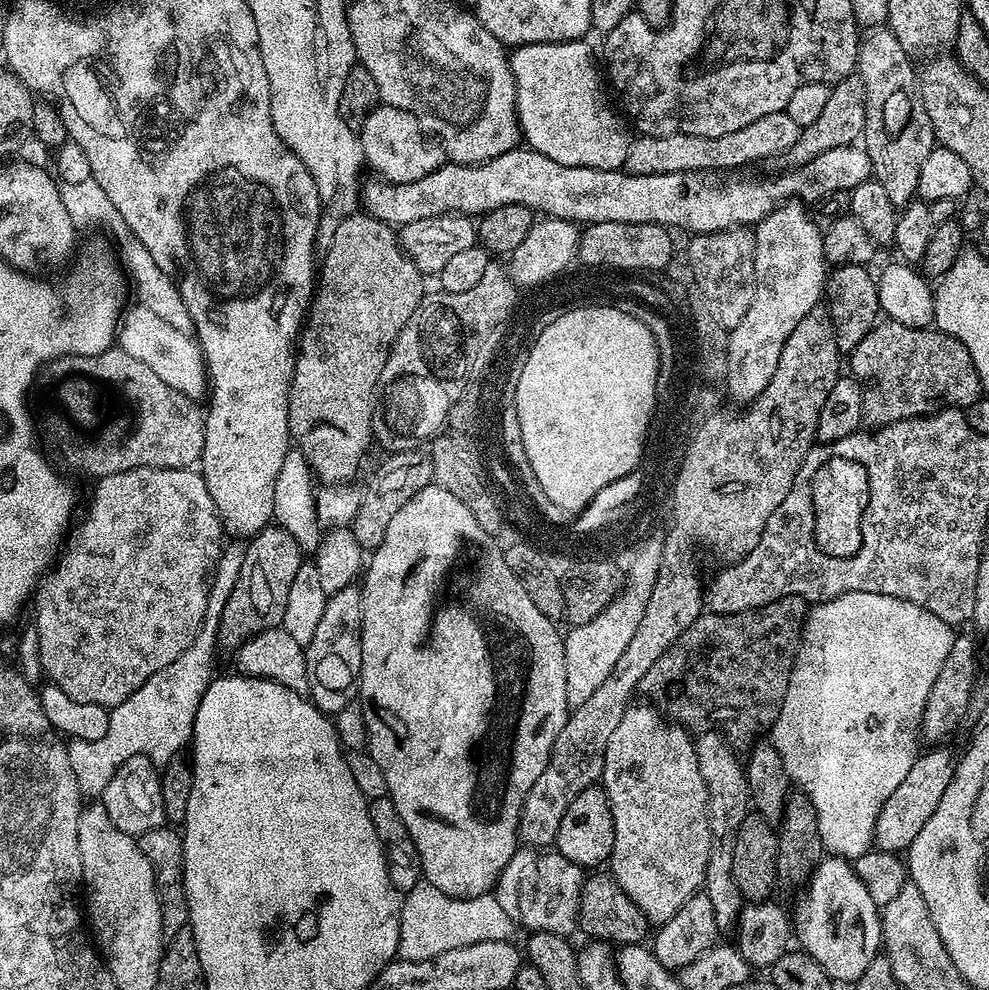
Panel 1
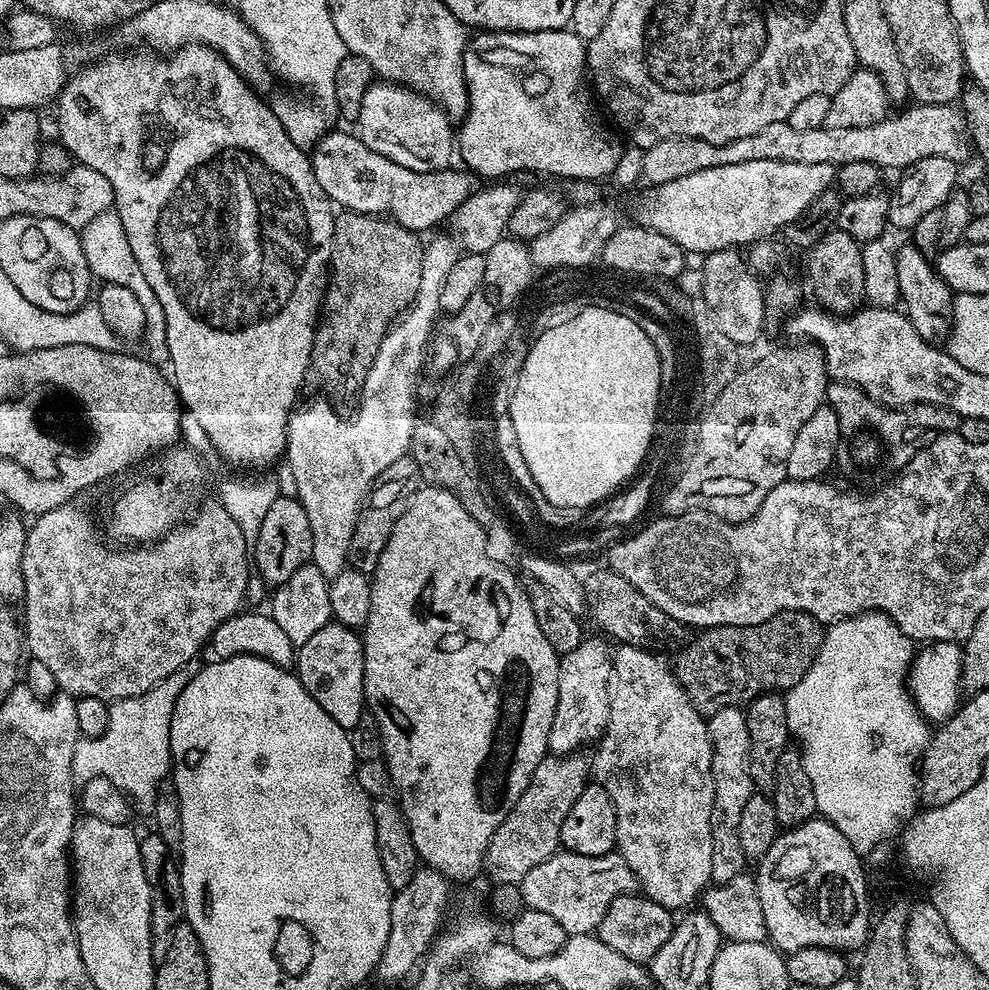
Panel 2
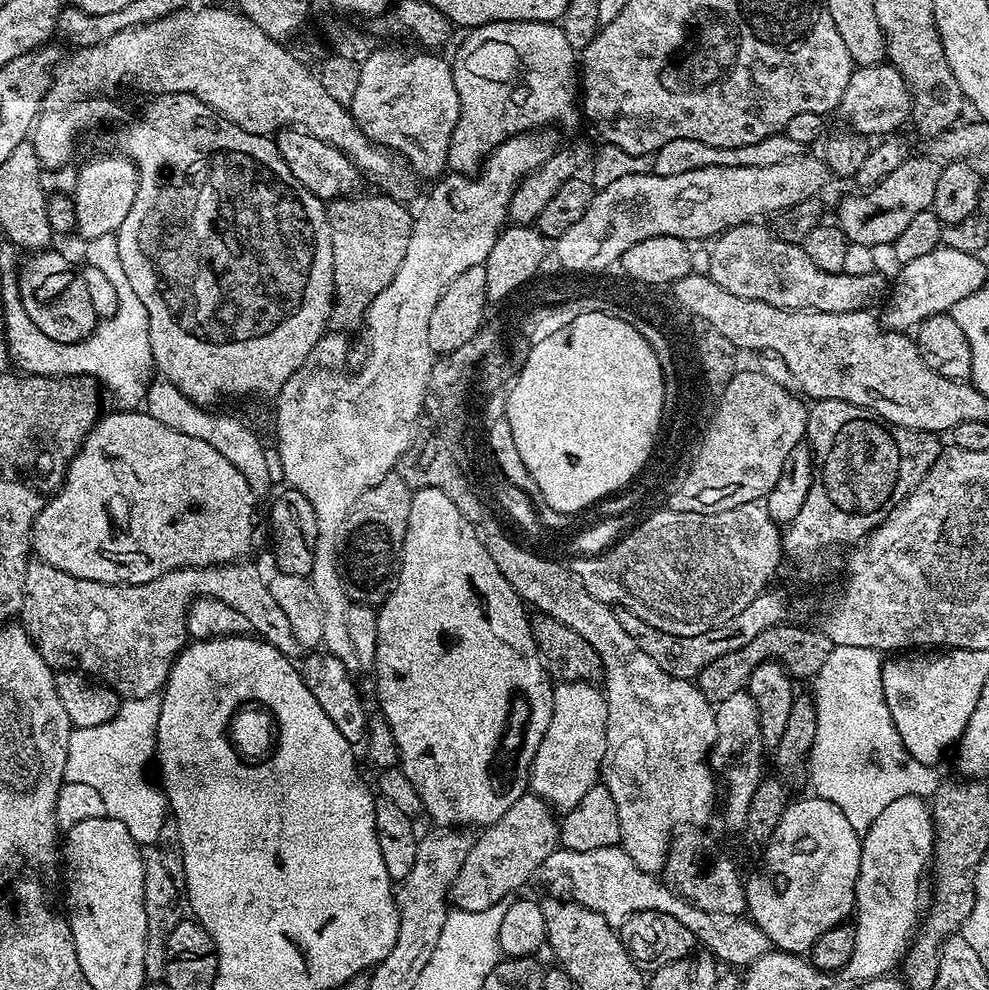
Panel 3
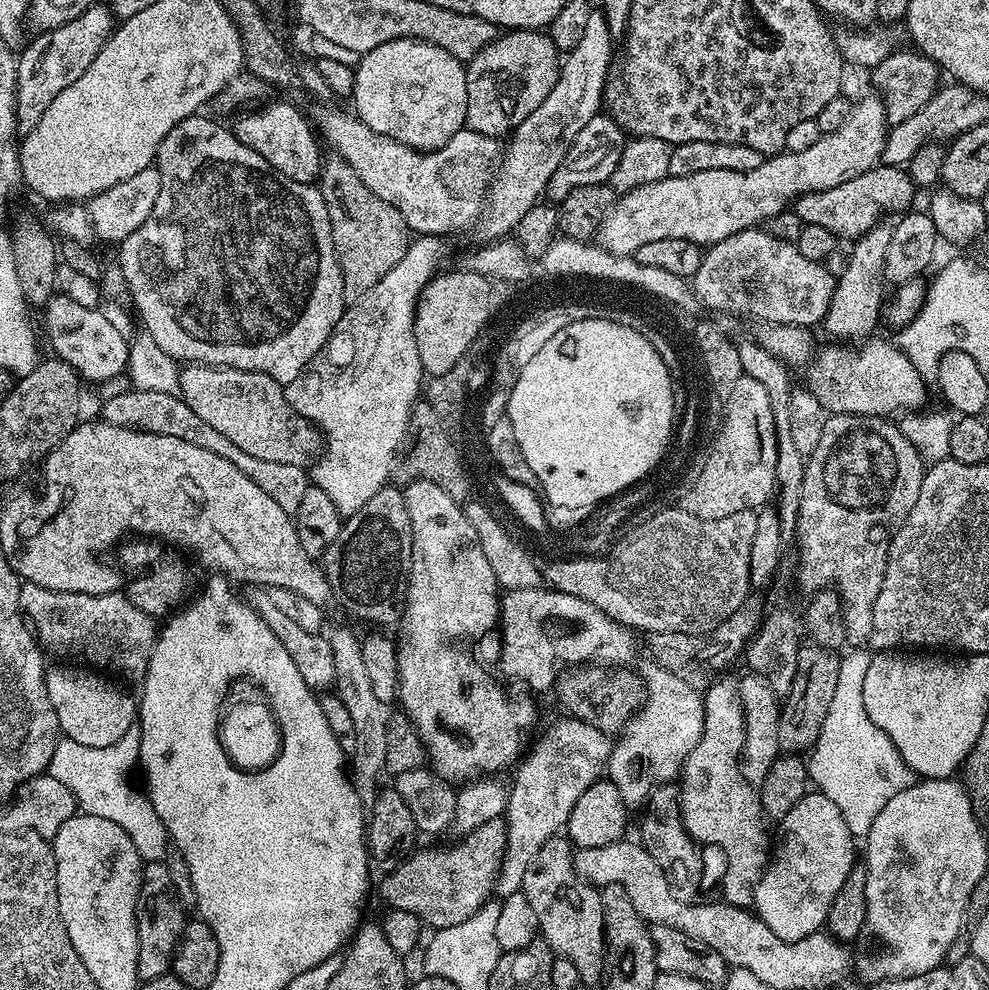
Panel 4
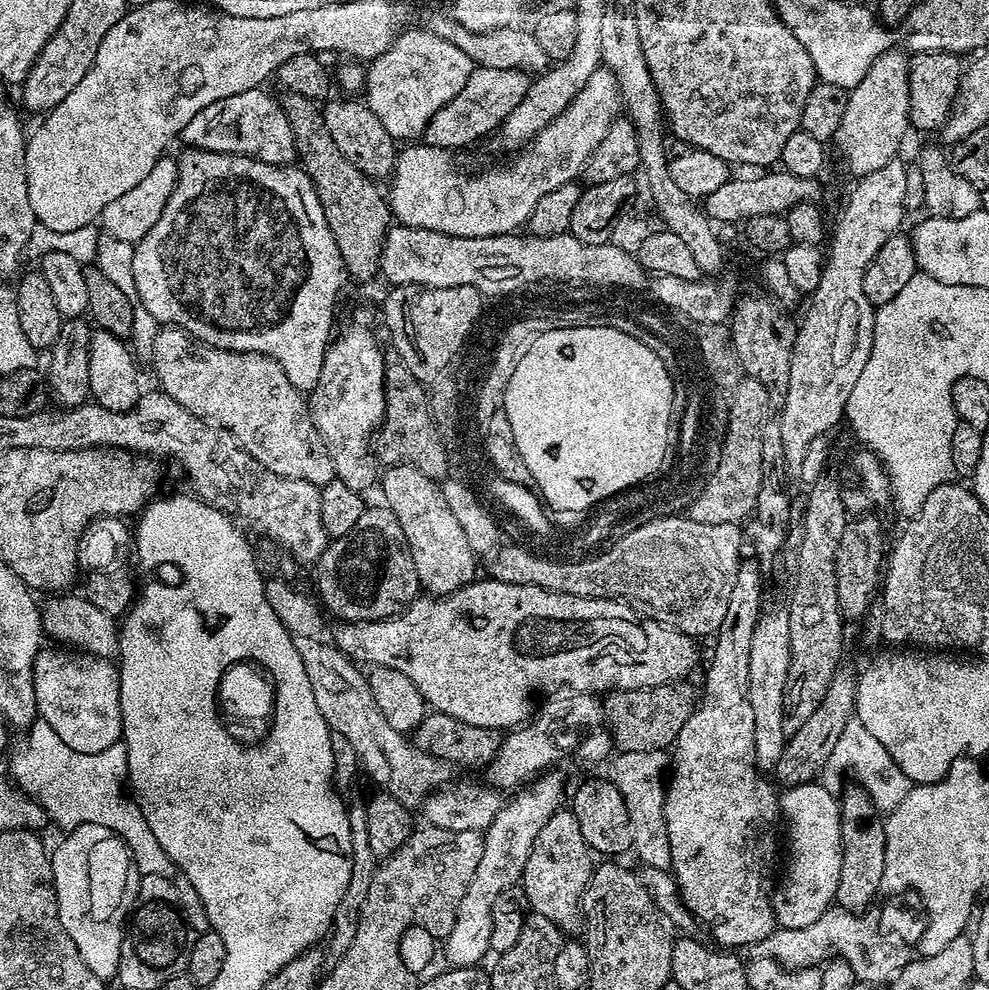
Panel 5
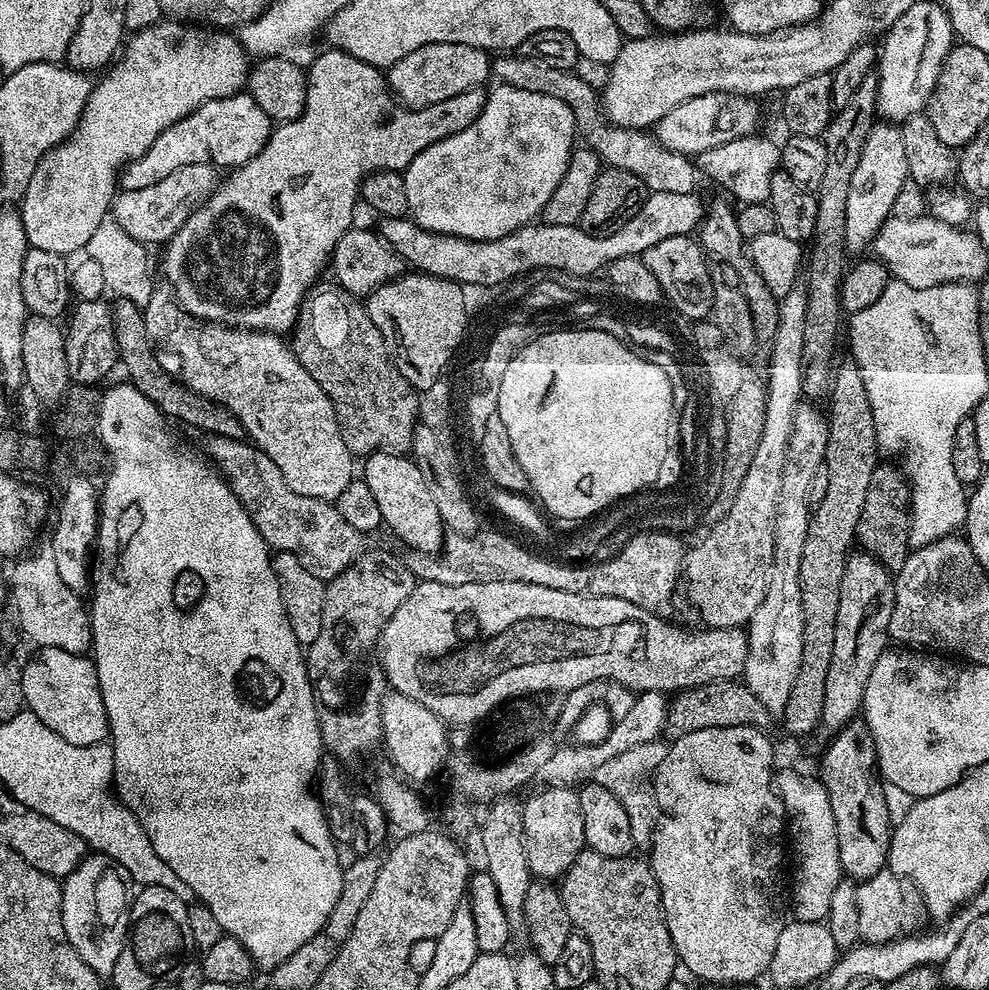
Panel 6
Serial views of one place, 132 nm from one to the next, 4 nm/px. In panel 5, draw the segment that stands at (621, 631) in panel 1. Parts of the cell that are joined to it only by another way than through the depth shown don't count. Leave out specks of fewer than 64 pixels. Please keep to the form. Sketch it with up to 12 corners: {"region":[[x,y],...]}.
{"region":[[535,777],[484,829],[484,853],[442,940],[470,968],[490,952],[494,901],[524,879],[564,780]]}

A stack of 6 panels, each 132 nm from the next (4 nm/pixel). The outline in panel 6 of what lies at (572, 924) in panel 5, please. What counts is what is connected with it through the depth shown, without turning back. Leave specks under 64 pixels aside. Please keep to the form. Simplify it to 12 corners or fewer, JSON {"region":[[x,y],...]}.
{"region":[[576,788],[522,804],[528,870],[556,882],[585,851]]}

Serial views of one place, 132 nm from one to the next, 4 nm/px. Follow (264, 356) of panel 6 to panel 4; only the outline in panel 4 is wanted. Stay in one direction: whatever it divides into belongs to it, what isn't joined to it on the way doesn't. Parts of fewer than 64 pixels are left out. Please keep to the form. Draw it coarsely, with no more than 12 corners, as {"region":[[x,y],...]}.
{"region":[[185,363],[180,399],[262,462],[307,469],[322,433],[261,372]]}

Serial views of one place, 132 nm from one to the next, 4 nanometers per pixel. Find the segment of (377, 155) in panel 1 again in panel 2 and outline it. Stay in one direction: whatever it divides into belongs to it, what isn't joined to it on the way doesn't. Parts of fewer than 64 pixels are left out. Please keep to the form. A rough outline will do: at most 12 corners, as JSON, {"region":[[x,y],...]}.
{"region":[[373,82],[354,122],[390,162],[437,172],[454,126],[413,88]]}

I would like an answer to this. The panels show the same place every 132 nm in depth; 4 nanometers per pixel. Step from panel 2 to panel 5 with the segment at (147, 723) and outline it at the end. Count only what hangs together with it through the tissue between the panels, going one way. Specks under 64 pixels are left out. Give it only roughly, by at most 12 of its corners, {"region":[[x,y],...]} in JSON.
{"region":[[37,718],[11,779],[63,830],[97,824],[175,876],[126,791],[128,747],[80,754]]}

